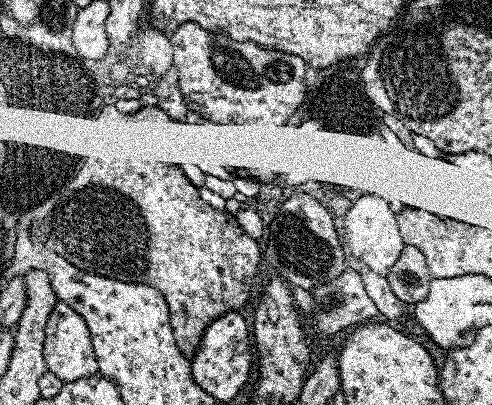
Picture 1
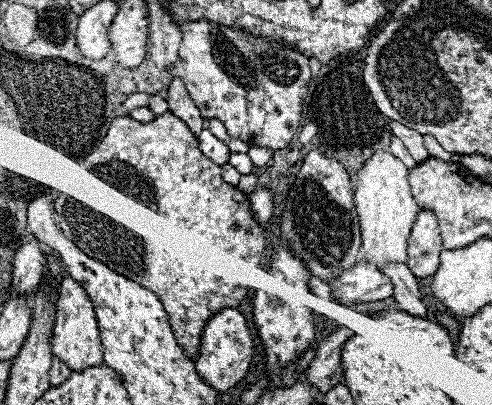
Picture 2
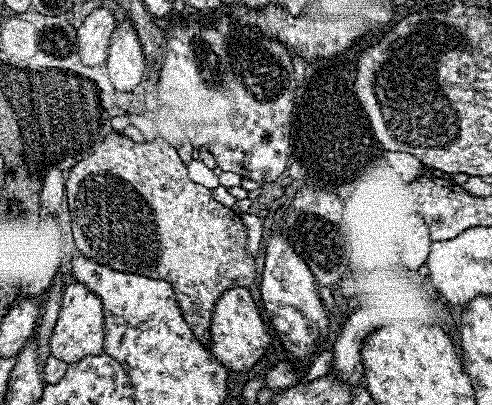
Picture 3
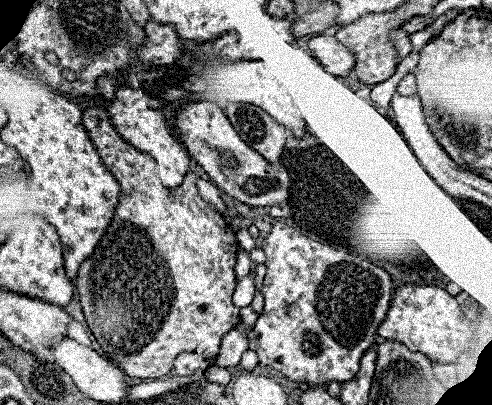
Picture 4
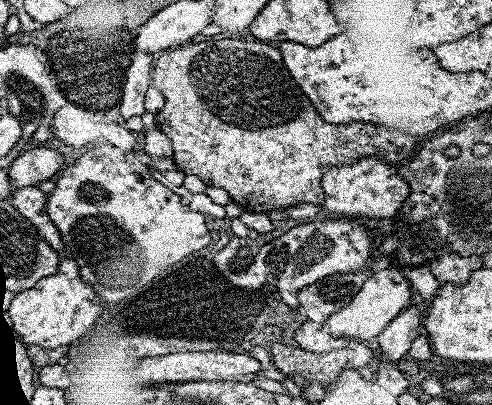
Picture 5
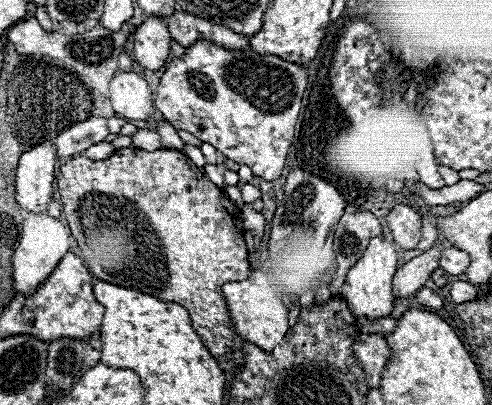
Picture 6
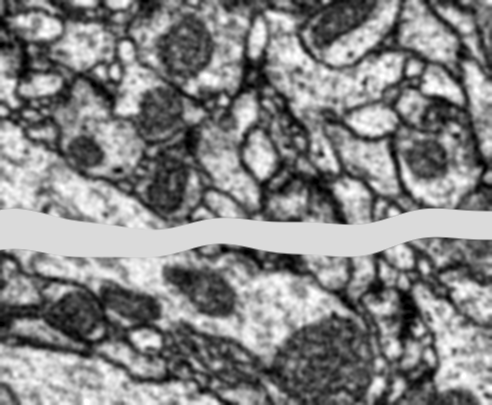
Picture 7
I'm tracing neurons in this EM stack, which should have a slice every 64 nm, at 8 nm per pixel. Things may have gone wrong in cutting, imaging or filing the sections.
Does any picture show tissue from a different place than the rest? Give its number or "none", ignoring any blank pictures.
7

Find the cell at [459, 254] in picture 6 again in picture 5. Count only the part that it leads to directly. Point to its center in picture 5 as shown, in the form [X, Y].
[395, 384]

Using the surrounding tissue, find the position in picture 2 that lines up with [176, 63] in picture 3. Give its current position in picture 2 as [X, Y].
[187, 46]

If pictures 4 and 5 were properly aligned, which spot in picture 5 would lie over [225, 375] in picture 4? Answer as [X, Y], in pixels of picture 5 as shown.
[137, 129]

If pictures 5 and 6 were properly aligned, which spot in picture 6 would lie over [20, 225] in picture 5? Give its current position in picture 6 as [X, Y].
[201, 6]

